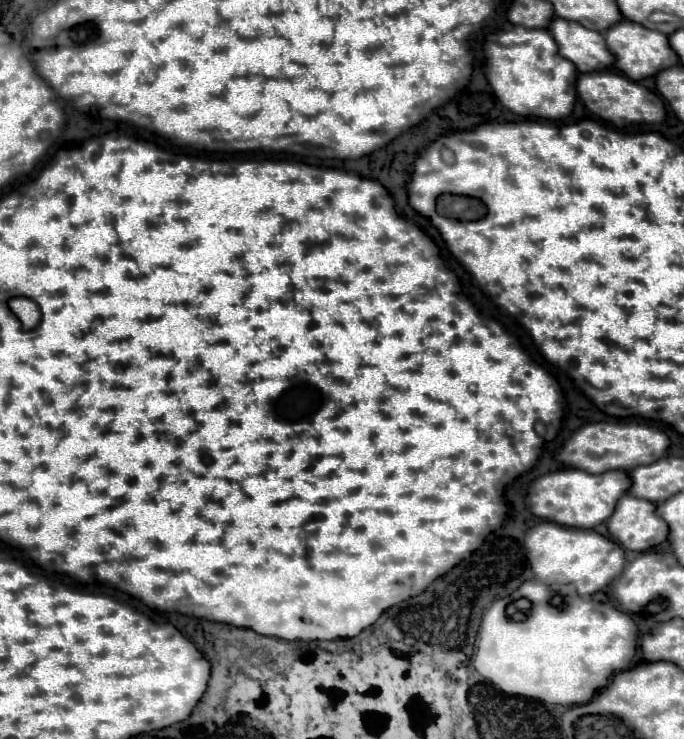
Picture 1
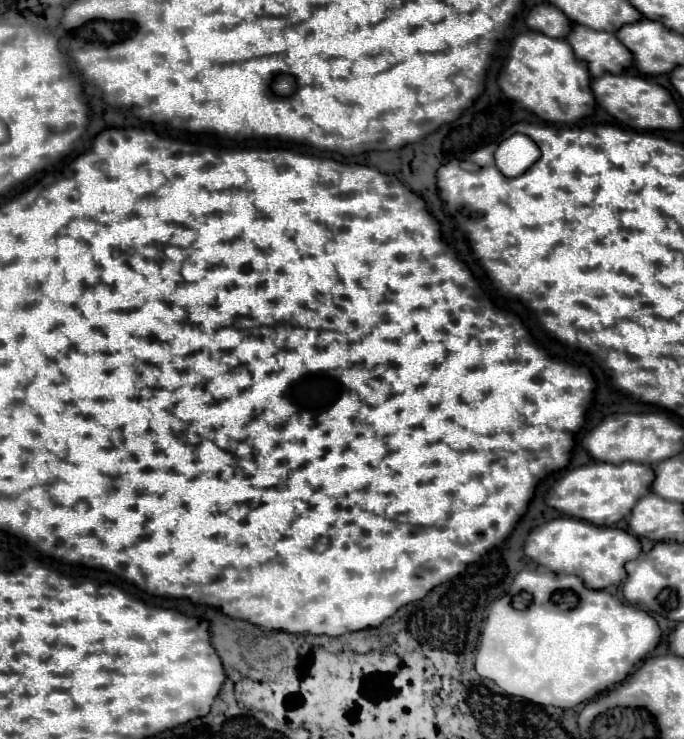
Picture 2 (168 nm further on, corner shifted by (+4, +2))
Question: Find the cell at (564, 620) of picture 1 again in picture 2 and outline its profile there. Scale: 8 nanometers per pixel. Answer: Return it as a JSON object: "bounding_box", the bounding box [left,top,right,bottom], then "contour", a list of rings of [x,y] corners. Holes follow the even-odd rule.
{"bounding_box":[474,570,662,708],"contour":[[[522,570],[514,584],[520,584],[520,590],[530,594],[532,602],[526,610],[516,610],[512,606],[512,594],[506,594],[488,606],[480,634],[482,648],[478,648],[474,666],[482,678],[496,682],[506,694],[520,696],[534,704],[574,708],[586,700],[592,700],[600,692],[622,682],[634,664],[638,664],[650,650],[656,648],[662,636],[656,620],[650,614],[638,606],[622,604],[606,590],[586,588],[576,576]]]}

